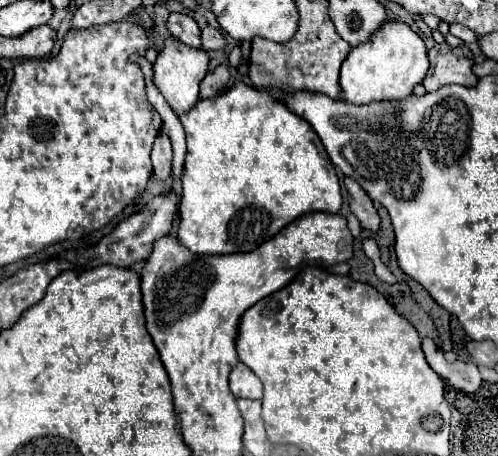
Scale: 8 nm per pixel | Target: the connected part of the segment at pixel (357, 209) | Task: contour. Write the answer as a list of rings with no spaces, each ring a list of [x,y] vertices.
[[[346,177],[344,185],[350,193],[350,211],[358,217],[362,229],[368,229],[368,231],[376,233],[380,229],[380,215],[378,215],[376,207],[372,205],[372,199],[354,179]]]

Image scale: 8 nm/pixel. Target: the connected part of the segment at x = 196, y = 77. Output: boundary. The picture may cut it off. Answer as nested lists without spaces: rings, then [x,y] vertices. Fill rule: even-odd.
[[[168,39],[154,63],[154,83],[176,115],[186,115],[198,101],[200,81],[208,71],[208,55],[202,49],[192,49],[176,39]]]

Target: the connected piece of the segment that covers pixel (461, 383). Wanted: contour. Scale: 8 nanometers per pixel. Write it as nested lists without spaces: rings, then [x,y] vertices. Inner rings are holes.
[[[428,337],[422,339],[422,349],[426,355],[428,365],[442,377],[446,379],[452,387],[464,391],[464,393],[476,393],[480,389],[480,371],[474,363],[466,361],[456,361],[448,363],[442,355],[442,351],[436,347],[436,343]]]

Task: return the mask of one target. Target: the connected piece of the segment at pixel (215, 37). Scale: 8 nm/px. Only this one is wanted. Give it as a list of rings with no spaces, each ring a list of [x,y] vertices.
[[[206,25],[202,29],[202,49],[204,51],[218,51],[218,49],[224,49],[224,47],[226,47],[224,35],[218,29]]]

